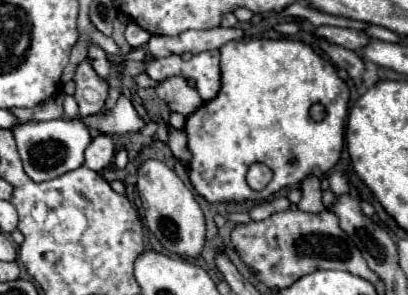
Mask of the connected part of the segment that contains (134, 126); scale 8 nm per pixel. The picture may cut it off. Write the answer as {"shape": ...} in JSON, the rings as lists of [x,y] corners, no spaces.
{"shape":[[[120,94],[114,110],[110,110],[110,114],[102,116],[102,114],[94,114],[94,116],[88,116],[86,120],[86,126],[90,128],[96,128],[100,130],[102,134],[134,134],[138,132],[138,128],[144,126],[142,118],[136,114],[132,102]]]}

